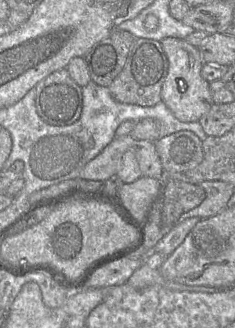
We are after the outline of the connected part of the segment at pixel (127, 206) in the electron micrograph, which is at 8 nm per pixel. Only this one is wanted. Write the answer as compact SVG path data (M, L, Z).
M141 176L132 183L123 183L117 177L115 182L117 199L128 215L145 227L149 210L159 193L160 181L152 177Z

